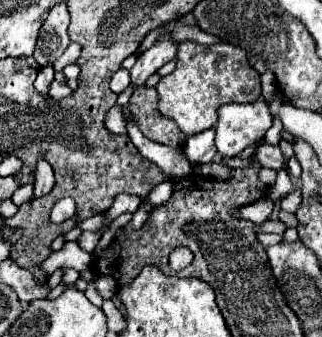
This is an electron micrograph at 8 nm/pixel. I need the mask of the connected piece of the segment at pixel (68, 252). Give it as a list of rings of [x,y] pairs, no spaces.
[[[74,241],[66,243],[60,251],[52,253],[50,259],[40,263],[42,271],[46,273],[46,277],[52,275],[58,267],[66,267],[66,269],[72,267],[76,271],[86,271],[86,269],[92,269],[92,265],[94,265],[94,257],[90,253],[82,251]]]

